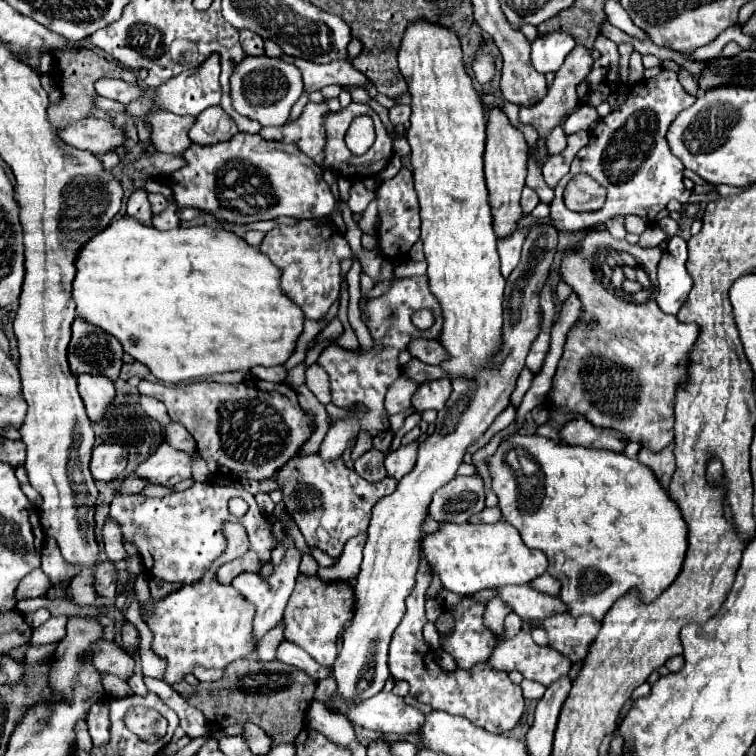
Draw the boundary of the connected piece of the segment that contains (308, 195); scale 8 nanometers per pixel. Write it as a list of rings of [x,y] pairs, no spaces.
[[[236,133],[232,141],[224,141],[220,145],[208,145],[208,147],[192,145],[184,153],[184,157],[188,165],[170,175],[170,187],[174,191],[176,203],[180,207],[210,211],[222,221],[246,225],[254,221],[276,219],[282,215],[290,215],[296,219],[314,219],[314,217],[328,217],[336,205],[336,199],[328,183],[322,179],[322,169],[316,163],[312,167],[312,159],[304,157],[304,153],[296,149],[296,145],[272,143],[264,141],[260,135]]]

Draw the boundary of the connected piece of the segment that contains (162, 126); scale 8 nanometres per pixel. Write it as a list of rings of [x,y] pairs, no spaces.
[[[156,111],[150,115],[152,143],[162,153],[184,153],[190,147],[188,131],[194,125],[194,117],[176,117],[174,113]]]

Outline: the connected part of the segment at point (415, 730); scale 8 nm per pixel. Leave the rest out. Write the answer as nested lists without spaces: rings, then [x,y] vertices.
[[[378,693],[360,705],[338,699],[338,705],[352,723],[378,731],[382,735],[418,735],[420,727],[424,725],[424,713],[420,713],[416,707],[406,705],[404,699],[396,697],[394,693]]]

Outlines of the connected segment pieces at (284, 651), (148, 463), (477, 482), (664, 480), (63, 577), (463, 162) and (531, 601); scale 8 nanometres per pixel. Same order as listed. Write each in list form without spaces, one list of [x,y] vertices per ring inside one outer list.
[[[282,641],[280,647],[278,647],[278,655],[276,655],[282,663],[290,663],[294,667],[298,667],[300,671],[308,673],[314,681],[322,681],[322,679],[328,679],[330,677],[330,669],[328,667],[322,667],[318,665],[304,649],[300,649],[298,645],[294,643],[288,643],[288,641]]]
[[[162,443],[134,473],[148,483],[174,487],[178,481],[190,477],[190,465],[196,457],[200,457],[196,451],[190,455]]]
[[[480,475],[454,477],[432,495],[430,515],[438,523],[466,523],[484,509],[484,481]]]
[[[670,443],[668,447],[664,447],[660,453],[652,453],[646,447],[642,447],[640,453],[638,453],[638,461],[644,463],[644,465],[648,465],[656,473],[656,477],[660,479],[660,483],[664,487],[668,487],[668,483],[670,483],[670,479],[674,475],[674,467],[676,467],[674,465],[674,453],[672,453],[672,449],[674,449],[674,443]]]
[[[46,539],[44,549],[42,549],[42,571],[50,579],[50,587],[54,587],[54,585],[66,583],[72,577],[76,577],[80,573],[80,567],[78,565],[70,565],[68,561],[64,561],[56,541],[54,539]]]
[[[418,19],[414,23],[410,23],[402,35],[402,45],[398,51],[398,63],[400,63],[400,73],[404,75],[406,83],[408,83],[408,93],[412,97],[412,115],[410,115],[410,129],[406,131],[406,139],[412,147],[412,167],[414,167],[414,183],[416,183],[416,191],[420,197],[420,217],[422,217],[422,243],[424,243],[424,255],[428,261],[428,279],[430,279],[430,289],[436,295],[436,299],[442,305],[444,311],[444,329],[440,333],[440,343],[444,345],[444,349],[448,349],[450,359],[444,361],[444,369],[450,373],[450,379],[454,379],[456,375],[474,375],[474,371],[478,369],[478,365],[484,365],[488,361],[492,361],[492,357],[498,353],[500,349],[500,339],[502,339],[502,299],[504,299],[504,277],[500,273],[500,259],[498,259],[498,251],[496,251],[496,235],[492,229],[492,213],[490,213],[490,205],[488,205],[488,191],[486,191],[486,183],[484,183],[484,173],[482,173],[482,153],[484,153],[484,141],[486,141],[486,113],[484,113],[484,103],[480,99],[480,93],[474,89],[472,77],[466,71],[466,63],[462,59],[462,45],[460,39],[454,31],[448,31],[446,27],[438,25],[438,23],[430,23],[426,19]]]
[[[508,585],[498,589],[498,597],[510,605],[514,613],[522,619],[548,619],[556,613],[566,613],[568,607],[562,603],[560,597],[544,595],[530,585]]]

